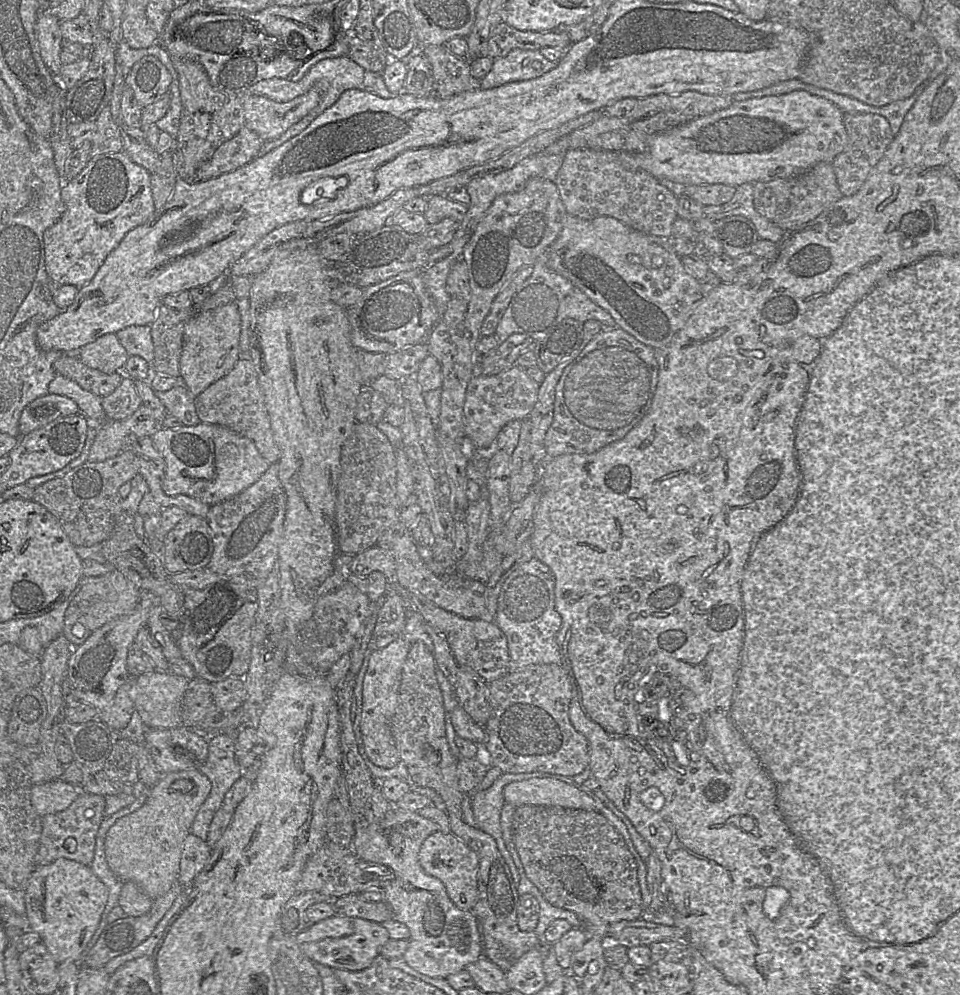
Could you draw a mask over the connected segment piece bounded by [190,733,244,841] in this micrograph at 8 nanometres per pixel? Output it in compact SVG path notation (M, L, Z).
M212 734L208 739L208 757L199 770L211 782L211 791L200 807L190 832L207 839L210 824L222 807L225 794L243 776L235 758L235 737L232 734Z

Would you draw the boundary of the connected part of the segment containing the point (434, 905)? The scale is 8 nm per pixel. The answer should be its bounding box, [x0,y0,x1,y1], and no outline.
[353,804,483,979]

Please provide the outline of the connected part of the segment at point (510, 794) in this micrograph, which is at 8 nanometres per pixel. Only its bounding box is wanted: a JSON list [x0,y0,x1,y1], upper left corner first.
[503,778,634,852]

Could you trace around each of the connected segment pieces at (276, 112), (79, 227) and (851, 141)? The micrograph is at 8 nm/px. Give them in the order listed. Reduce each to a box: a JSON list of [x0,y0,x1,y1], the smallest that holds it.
[[241,79,328,141],[44,152,157,288],[831,114,893,197]]

